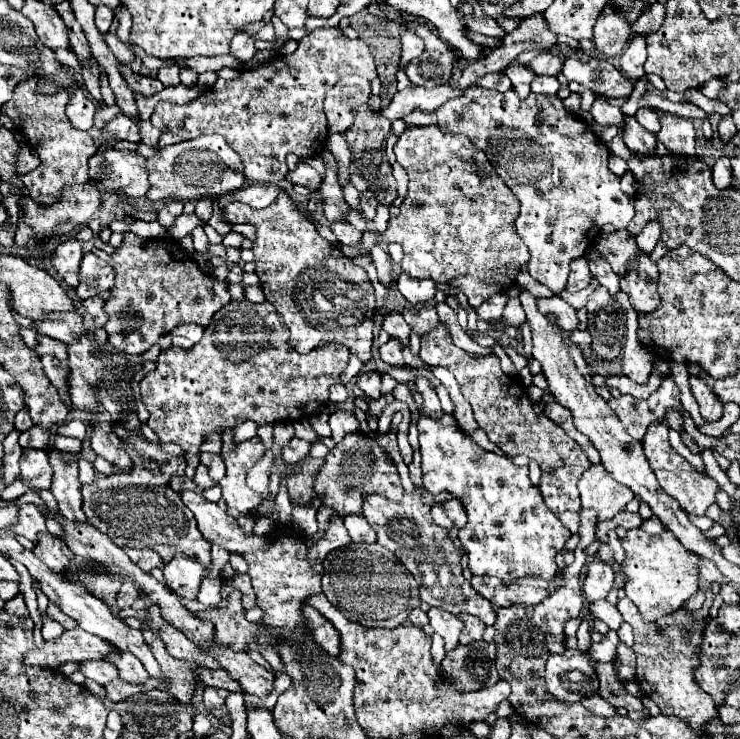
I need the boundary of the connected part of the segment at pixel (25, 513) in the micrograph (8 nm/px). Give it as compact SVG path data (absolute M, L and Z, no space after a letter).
M23 504L19 506L19 520L17 524L9 526L13 534L21 534L33 544L37 544L37 532L47 530L45 528L45 518L39 514L39 510L33 504Z

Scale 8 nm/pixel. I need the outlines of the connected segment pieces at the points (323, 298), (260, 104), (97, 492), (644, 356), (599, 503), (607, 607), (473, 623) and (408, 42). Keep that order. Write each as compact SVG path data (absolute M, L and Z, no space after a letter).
M281 192L279 198L263 210L255 210L241 202L231 202L225 208L225 216L232 224L244 223L257 226L257 240L253 244L255 264L257 264L255 274L259 276L259 284L263 288L265 300L275 306L275 310L283 316L283 322L291 330L289 344L297 352L309 352L317 346L339 342L345 344L351 352L355 352L363 362L371 360L373 312L375 312L373 284L361 266L357 266L349 256L345 256L337 246L327 242L317 232L315 224L297 208L297 204L289 198L287 192Z
M317 28L309 32L305 38L301 38L299 48L289 56L279 56L269 64L263 64L255 70L245 70L237 80L223 80L219 78L211 88L203 92L203 96L191 100L185 106L173 104L173 102L159 102L151 124L159 128L161 132L171 132L181 136L183 140L201 136L201 134L221 134L227 144L237 150L237 154L243 160L245 176L253 182L279 182L285 178L287 164L285 156L289 152L295 152L299 158L317 156L325 150L327 142L327 120L323 112L323 100L327 90L331 90L337 80L341 80L347 74L357 74L367 80L375 80L375 62L371 48L361 38L347 38L341 28Z
M141 442L141 452L145 458L153 458L161 462L161 476L151 476L145 468L133 466L131 472L115 472L109 478L95 480L91 484L83 484L83 512L87 520L107 534L113 544L127 548L151 548L161 554L165 562L173 558L173 554L185 554L197 558L205 570L209 568L211 544L197 530L197 522L193 514L181 504L177 492L169 490L169 478L185 470L183 456L171 456L163 452L159 446L150 442Z
M619 291L615 294L616 301L620 304L626 319L626 336L623 344L623 374L629 376L631 380L643 384L647 382L651 374L651 360L653 356L649 350L637 340L637 312L629 302L629 298Z
M591 464L583 472L579 480L579 492L581 508L595 510L597 520L613 518L621 510L621 506L635 498L635 494L627 486L615 482L601 464Z
M601 600L601 602L591 604L591 606L589 606L589 612L591 612L591 618L593 618L593 620L605 622L605 624L607 624L609 628L613 628L613 630L617 630L619 624L623 622L619 610L617 610L613 604L609 604L607 600Z
M459 614L459 618L465 622L465 628L461 632L461 634L465 634L465 638L461 638L459 642L461 644L469 644L469 642L475 642L475 640L481 640L485 624L479 618L471 616L471 614Z
M403 30L403 32L401 32L401 46L403 46L403 52L401 52L399 68L403 70L413 58L421 56L421 52L423 52L423 42L421 42L421 38L417 38L415 34L409 34L409 30Z

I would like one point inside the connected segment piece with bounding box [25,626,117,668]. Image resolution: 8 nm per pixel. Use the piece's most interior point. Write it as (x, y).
(78, 645)

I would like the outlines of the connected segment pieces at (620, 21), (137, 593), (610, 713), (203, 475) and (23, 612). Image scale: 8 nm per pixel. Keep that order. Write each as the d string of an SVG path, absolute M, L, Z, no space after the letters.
M605 10L593 28L593 42L595 48L605 56L617 56L627 46L629 38L633 36L633 24L623 18L623 14L611 14L611 10Z
M125 580L121 584L121 590L117 592L117 606L119 608L129 608L137 598L141 598L141 590L137 588L137 584L131 582L131 580Z
M599 694L589 696L589 698L583 698L581 704L583 704L589 712L593 712L593 714L597 714L597 716L603 716L603 718L613 718L613 716L617 714L617 710L615 710L609 702L605 702Z
M199 464L196 468L193 482L201 488L208 488L214 486L214 481L208 475L207 467L202 464Z
M17 594L13 600L9 600L9 602L5 604L5 612L7 612L7 614L15 614L15 616L27 616L27 614L29 614L21 594Z

